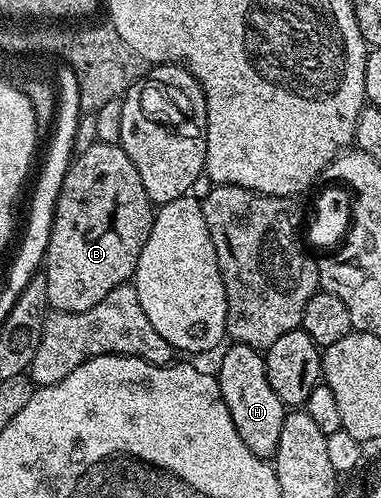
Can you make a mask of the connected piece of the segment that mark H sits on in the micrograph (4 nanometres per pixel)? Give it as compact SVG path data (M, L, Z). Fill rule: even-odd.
M229 344L229 349L220 357L220 370L214 376L222 391L222 399L230 411L230 419L234 419L234 427L238 427L238 435L242 435L242 443L254 451L254 455L265 459L275 458L278 451L278 438L282 435L282 423L286 406L278 395L274 395L274 387L270 387L270 379L266 375L264 353L249 345Z

